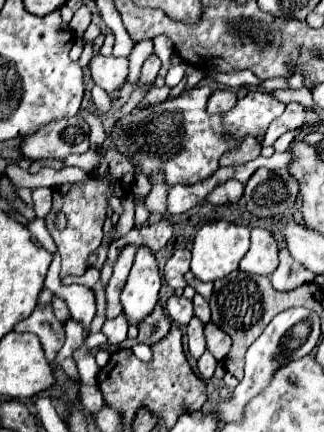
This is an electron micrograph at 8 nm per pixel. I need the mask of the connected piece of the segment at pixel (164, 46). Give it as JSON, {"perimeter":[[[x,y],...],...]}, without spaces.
{"perimeter":[[[156,36],[154,38],[154,54],[158,54],[158,58],[162,62],[159,75],[164,78],[171,67],[170,58],[174,54],[172,40],[168,36]]]}

